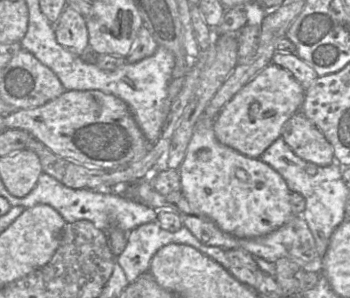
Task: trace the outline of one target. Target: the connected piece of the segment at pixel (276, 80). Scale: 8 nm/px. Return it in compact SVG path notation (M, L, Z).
M272 62L245 84L221 109L213 123L215 136L221 144L247 157L260 158L281 136L284 124L300 111L304 95L305 90L294 76Z

